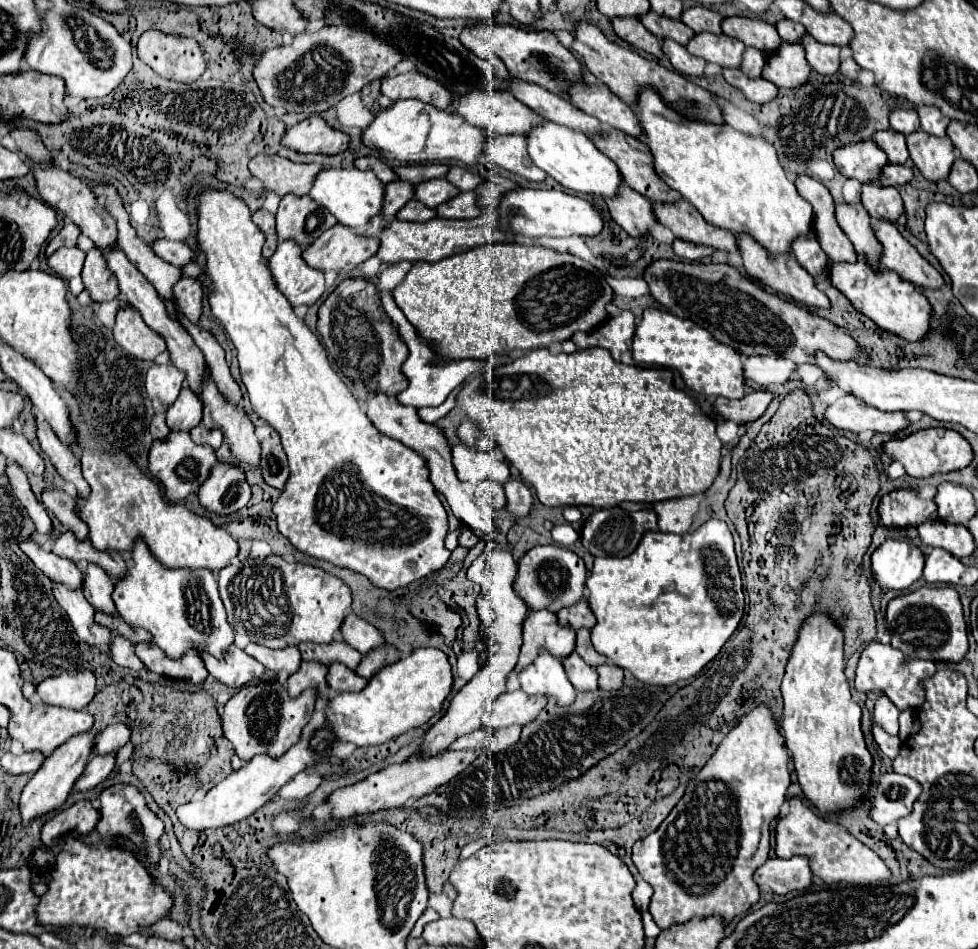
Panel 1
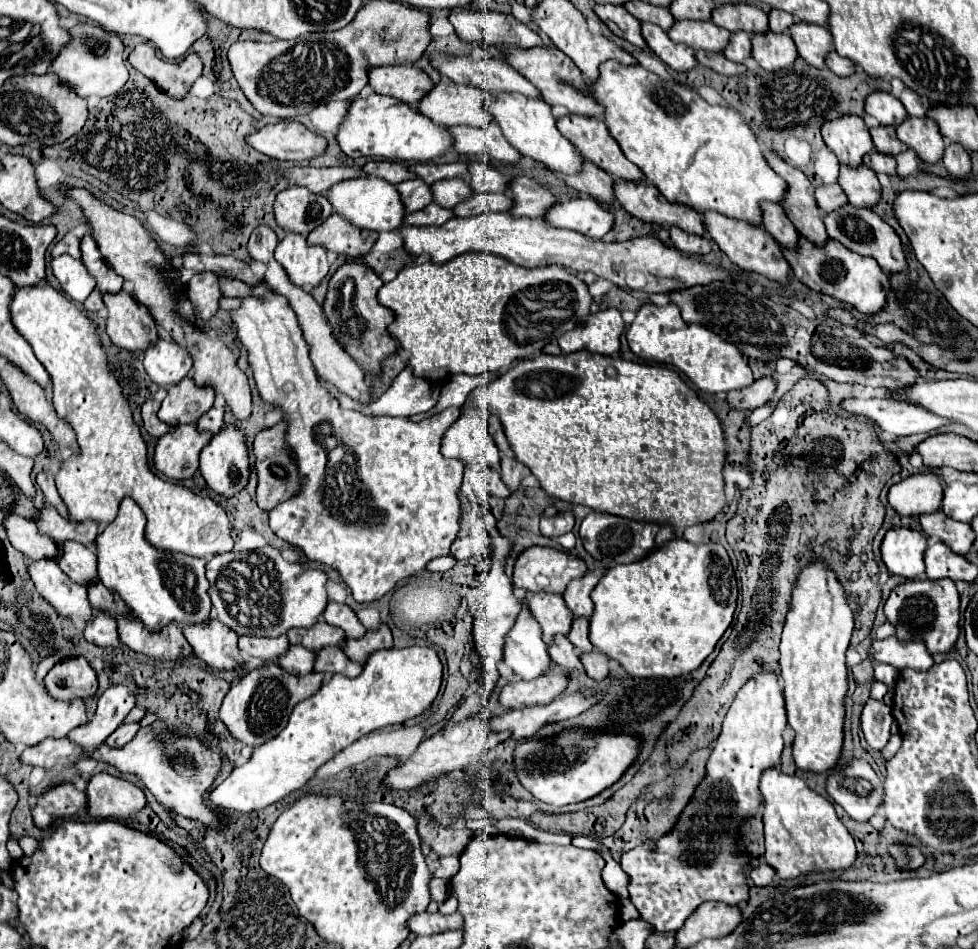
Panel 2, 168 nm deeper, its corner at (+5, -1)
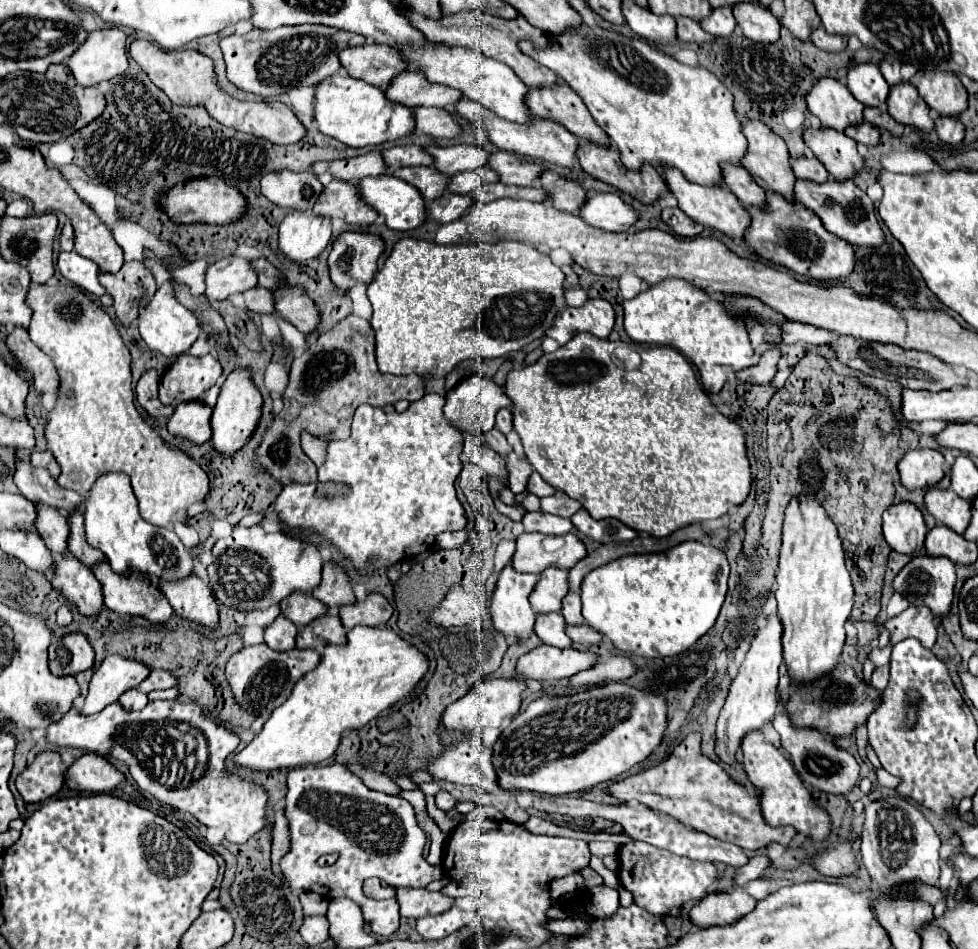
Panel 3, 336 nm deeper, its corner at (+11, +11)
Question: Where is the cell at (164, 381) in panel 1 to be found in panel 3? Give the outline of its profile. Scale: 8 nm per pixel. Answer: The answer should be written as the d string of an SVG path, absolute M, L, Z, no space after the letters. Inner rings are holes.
M164 282L156 290L156 294L146 300L146 306L140 308L138 328L140 328L142 340L146 342L146 346L152 352L158 352L158 354L162 354L166 358L178 358L178 356L186 354L188 348L192 346L192 342L202 332L200 330L200 324L198 324L198 318L174 298L174 290L172 290L170 282Z

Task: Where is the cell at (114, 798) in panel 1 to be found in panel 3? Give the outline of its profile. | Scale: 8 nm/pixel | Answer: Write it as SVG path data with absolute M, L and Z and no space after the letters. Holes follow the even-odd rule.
M86 754L66 770L66 784L82 794L112 792L124 782L124 774L100 754Z

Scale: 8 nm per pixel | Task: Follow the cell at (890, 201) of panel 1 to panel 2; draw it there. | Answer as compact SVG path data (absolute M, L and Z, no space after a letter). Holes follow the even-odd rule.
M842 164L838 184L842 186L852 206L874 206L880 198L880 182L874 170L864 164L860 164L858 168Z

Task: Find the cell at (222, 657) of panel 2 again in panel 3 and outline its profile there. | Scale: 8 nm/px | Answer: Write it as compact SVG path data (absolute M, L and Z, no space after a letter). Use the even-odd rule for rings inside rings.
M196 574L178 582L160 582L162 594L178 616L202 628L218 628L218 604L212 590Z

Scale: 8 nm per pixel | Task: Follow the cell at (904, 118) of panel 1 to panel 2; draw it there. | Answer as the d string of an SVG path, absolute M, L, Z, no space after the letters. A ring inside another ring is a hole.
M876 90L866 96L864 110L866 110L866 114L874 116L880 124L894 126L894 128L900 126L900 122L908 116L902 102L894 94L888 94L882 90Z

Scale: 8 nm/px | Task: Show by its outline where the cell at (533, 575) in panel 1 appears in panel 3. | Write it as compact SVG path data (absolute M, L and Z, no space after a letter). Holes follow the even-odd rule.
M520 534L516 538L516 552L512 568L516 572L542 574L548 566L570 570L578 560L586 556L586 548L574 534L546 536L546 534Z

